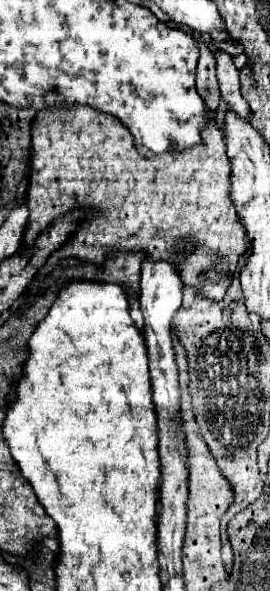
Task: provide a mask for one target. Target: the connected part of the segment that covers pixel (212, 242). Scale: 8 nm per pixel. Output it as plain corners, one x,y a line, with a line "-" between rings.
69,105
65,109
41,109
31,123
31,149
33,163
29,173
27,207
29,223
23,237
23,245
31,245
33,239
59,215
75,207
93,207
95,213
81,221
75,235
65,241
65,247
55,251
47,265
39,269
37,281
29,289
37,289
41,279
51,273
55,263
63,257
77,257
93,263
101,263
107,253
115,251
145,251
151,257
161,257
175,263
187,287
205,293
211,301
221,301
237,271
239,257
247,251
245,229
239,223
235,205
229,197
229,173
231,165
225,155
225,129
219,127
215,111
207,107
209,121
201,129
201,145
189,149
171,149
169,153
149,153
149,149
137,149
133,137
117,117
109,113
97,113
87,105

